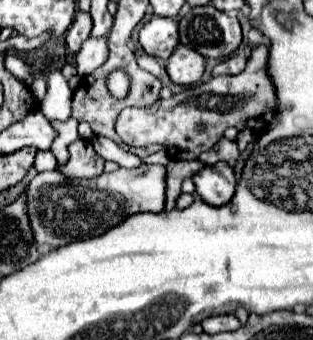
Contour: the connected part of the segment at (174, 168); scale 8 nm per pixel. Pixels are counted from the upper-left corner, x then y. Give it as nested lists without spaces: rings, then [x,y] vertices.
[[[171,160],[165,166],[165,182],[167,182],[165,210],[167,212],[175,208],[175,200],[181,194],[183,178],[191,178],[193,174],[197,174],[197,170],[201,170],[201,162],[199,160],[191,160],[191,162],[175,162],[175,160]]]

